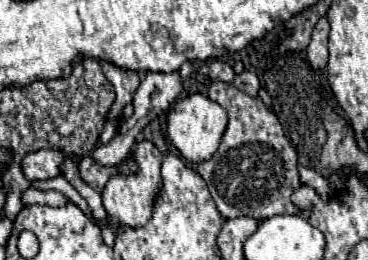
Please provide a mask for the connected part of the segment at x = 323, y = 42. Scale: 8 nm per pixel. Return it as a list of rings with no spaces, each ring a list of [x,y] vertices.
[[[321,17],[313,29],[311,43],[307,47],[307,59],[311,67],[315,69],[325,69],[328,63],[328,39],[329,39],[329,21],[327,17]]]

